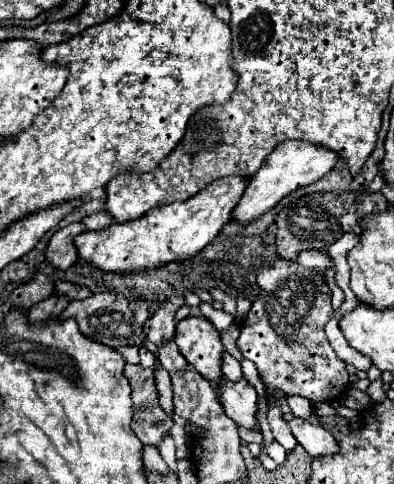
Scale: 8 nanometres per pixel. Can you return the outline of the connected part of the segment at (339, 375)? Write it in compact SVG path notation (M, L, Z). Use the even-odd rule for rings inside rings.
M303 251L297 261L275 261L269 267L263 267L257 275L257 285L263 293L253 303L237 339L237 347L243 357L253 361L259 369L263 383L267 385L267 393L273 397L269 403L269 425L277 443L281 443L287 451L297 445L297 439L287 429L287 421L281 417L283 411L279 407L279 397L285 395L301 395L309 397L313 403L337 401L347 393L349 373L345 363L335 355L333 347L327 343L324 327L333 315L331 307L331 289L325 283L325 271L331 267L331 259L323 251ZM295 323L303 323L295 335ZM301 343L303 351L293 353L289 345Z

